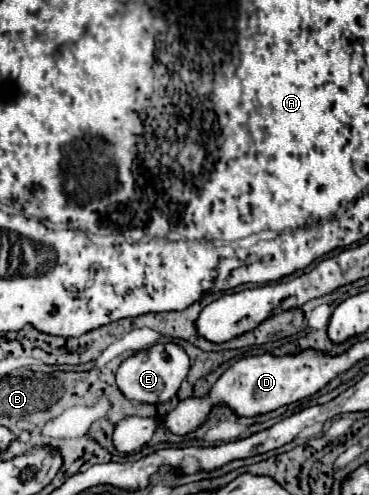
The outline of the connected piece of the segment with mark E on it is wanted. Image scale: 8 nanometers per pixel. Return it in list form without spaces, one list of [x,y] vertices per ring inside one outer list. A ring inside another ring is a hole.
[[[155,344],[149,350],[141,350],[133,356],[129,356],[117,370],[117,386],[123,392],[127,400],[135,400],[141,404],[159,404],[159,402],[169,402],[181,382],[187,378],[189,372],[189,356],[185,354],[183,348],[177,344]]]

